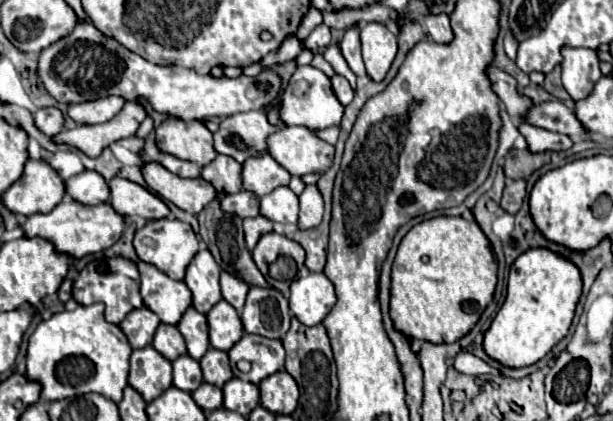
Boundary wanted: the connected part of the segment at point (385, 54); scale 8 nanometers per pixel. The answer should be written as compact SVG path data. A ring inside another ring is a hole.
M366 23L360 31L360 39L366 71L376 83L380 83L396 57L396 35L384 23Z

